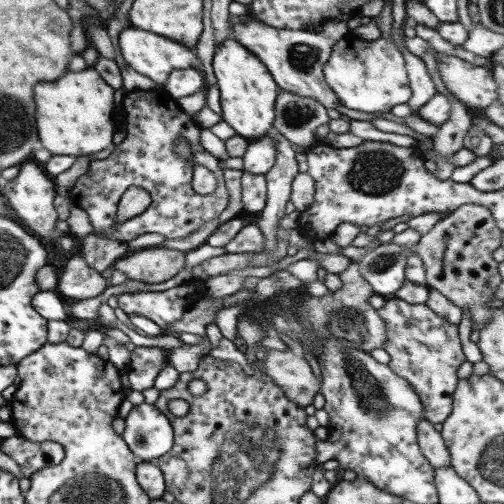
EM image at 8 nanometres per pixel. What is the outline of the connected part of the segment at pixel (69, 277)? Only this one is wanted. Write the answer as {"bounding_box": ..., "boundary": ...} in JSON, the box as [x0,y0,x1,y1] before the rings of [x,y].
{"bounding_box":[56,252,109,300],"boundary":[[[80,252],[68,260],[56,291],[68,298],[83,300],[96,298],[109,285],[109,280],[93,269]]]}

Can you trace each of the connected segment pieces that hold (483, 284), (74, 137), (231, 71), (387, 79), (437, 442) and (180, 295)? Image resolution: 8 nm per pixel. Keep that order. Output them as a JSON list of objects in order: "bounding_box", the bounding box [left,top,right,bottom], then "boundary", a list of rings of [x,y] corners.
[{"bounding_box":[414,204,502,330],"boundary":[[[464,204],[446,214],[434,227],[421,236],[414,248],[423,260],[428,289],[439,290],[448,300],[461,309],[468,308],[473,322],[472,329],[481,330],[492,320],[493,308],[486,303],[494,299],[494,292],[502,284],[498,262],[492,253],[501,246],[501,230],[485,206]]]},{"bounding_box":[34,67,115,156],"boundary":[[[92,67],[81,72],[68,72],[56,82],[40,82],[34,88],[38,134],[46,150],[64,156],[94,154],[112,144],[115,89],[102,80]]]},{"bounding_box":[212,37,279,140],"boundary":[[[230,37],[222,42],[220,50],[214,55],[212,66],[220,90],[223,121],[234,128],[238,135],[249,140],[272,133],[275,122],[274,104],[279,87],[259,58]]]},{"bounding_box":[323,35,412,114],"boundary":[[[350,35],[334,44],[323,74],[339,103],[346,108],[367,114],[390,113],[394,106],[406,104],[412,97],[406,62],[400,46],[390,39],[364,40]]]},{"bounding_box":[417,419,451,469],"boundary":[[[426,419],[418,421],[417,436],[422,454],[435,469],[451,466],[448,447],[445,445],[441,432],[436,431],[430,421]]]},{"bounding_box":[118,282,207,333],"boundary":[[[184,282],[165,291],[138,291],[118,296],[119,308],[128,316],[144,316],[168,333],[167,326],[182,319],[191,303],[207,296],[205,283]]]}]

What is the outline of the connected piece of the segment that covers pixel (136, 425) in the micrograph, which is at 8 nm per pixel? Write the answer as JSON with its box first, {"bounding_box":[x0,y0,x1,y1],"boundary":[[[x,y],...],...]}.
{"bounding_box":[122,405,173,462],"boundary":[[[134,405],[124,422],[122,438],[138,461],[156,462],[173,447],[173,426],[155,405]]]}

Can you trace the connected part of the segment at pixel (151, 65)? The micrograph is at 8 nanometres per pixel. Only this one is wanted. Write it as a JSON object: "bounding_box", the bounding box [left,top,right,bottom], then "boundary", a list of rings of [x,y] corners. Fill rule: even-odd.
{"bounding_box":[118,26,197,88],"boundary":[[[132,26],[126,27],[120,34],[118,34],[120,42],[120,51],[124,56],[126,65],[130,66],[132,70],[136,70],[138,74],[142,74],[150,80],[159,84],[158,88],[164,88],[168,76],[175,69],[188,69],[192,67],[192,63],[197,59],[197,50],[195,48],[188,48],[180,42],[174,42],[170,38],[164,38],[153,34],[147,30],[140,30]]]}

